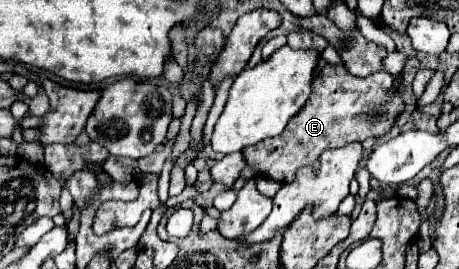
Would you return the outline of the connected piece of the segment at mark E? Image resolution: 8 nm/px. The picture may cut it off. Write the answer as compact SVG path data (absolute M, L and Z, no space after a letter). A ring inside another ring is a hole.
M325 65L311 83L311 97L307 105L287 123L287 129L273 137L245 147L243 155L257 175L269 177L279 183L295 179L297 169L303 165L315 165L319 153L349 143L361 143L369 137L383 139L403 113L405 101L399 91L393 91L393 79L387 71L377 71L367 77L351 75L343 65ZM363 113L363 123L361 123Z

